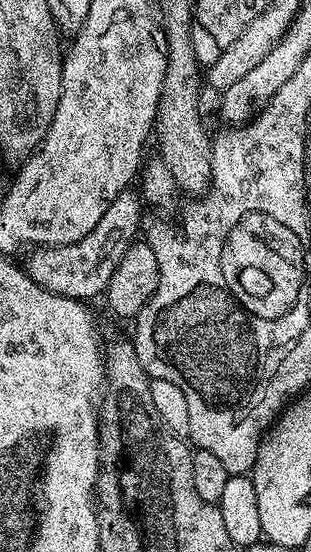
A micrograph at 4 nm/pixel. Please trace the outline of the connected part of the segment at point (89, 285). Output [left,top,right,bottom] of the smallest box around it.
[24,188,143,303]

